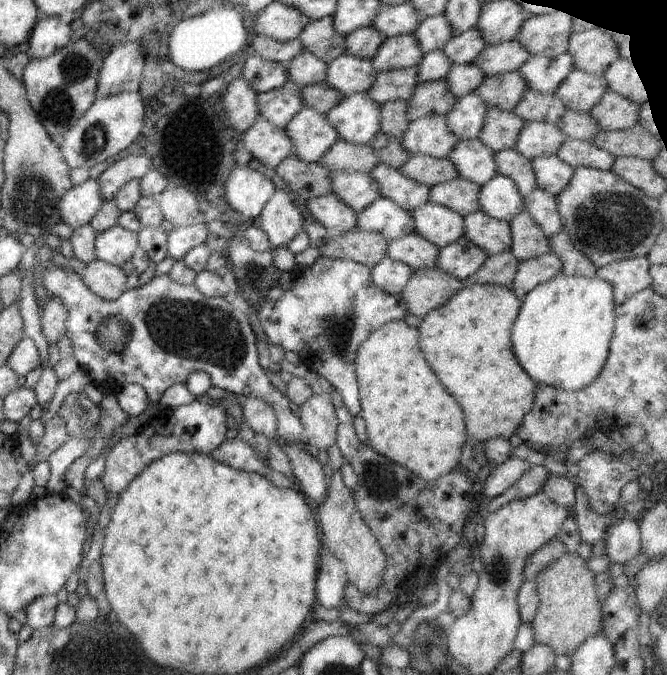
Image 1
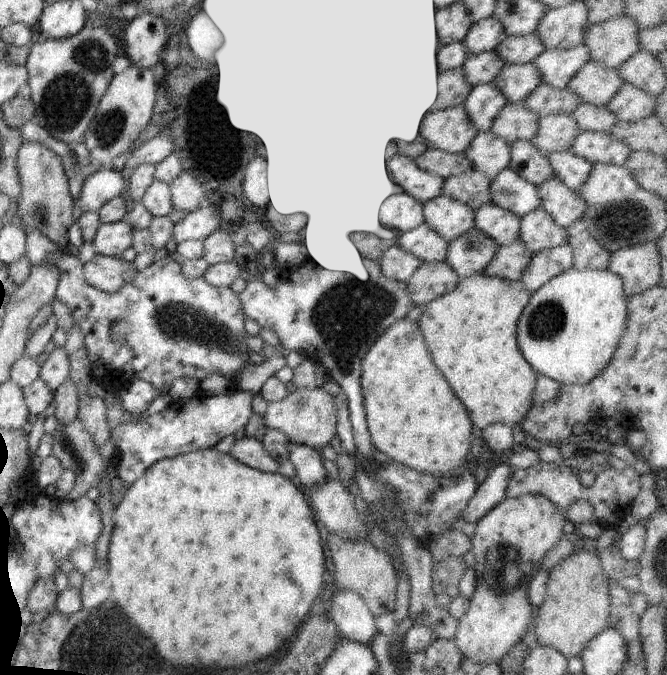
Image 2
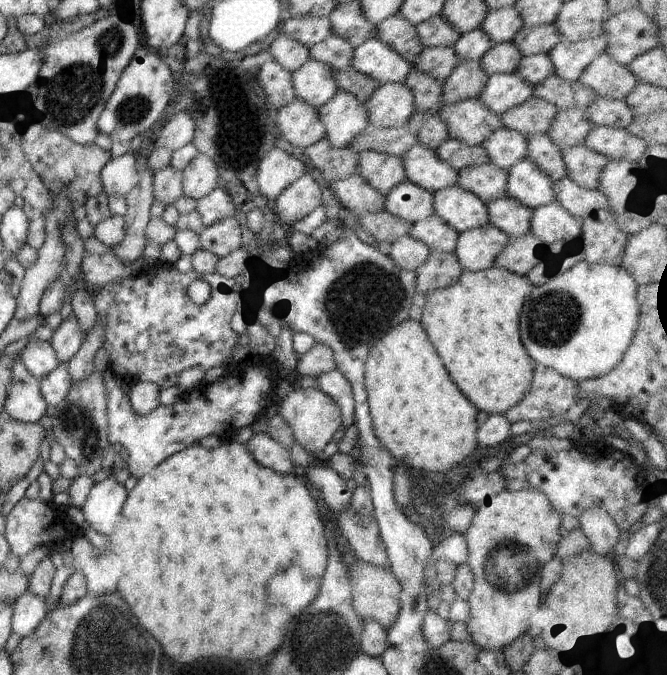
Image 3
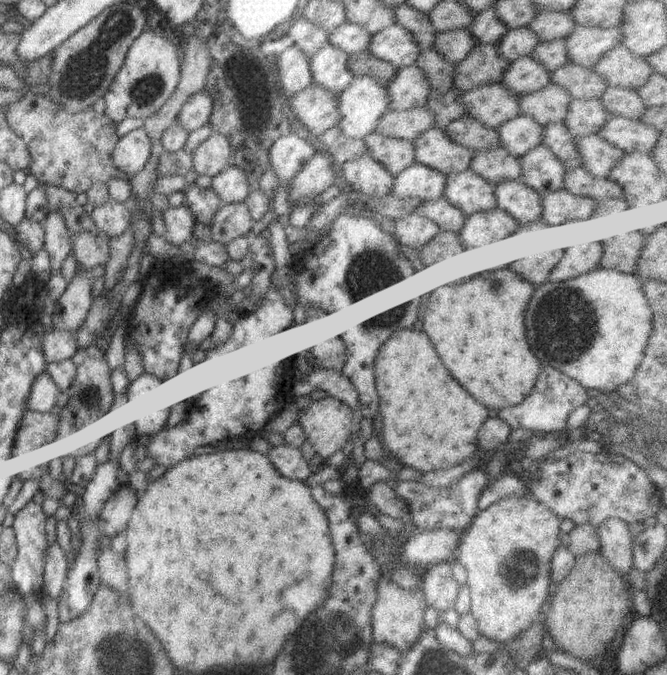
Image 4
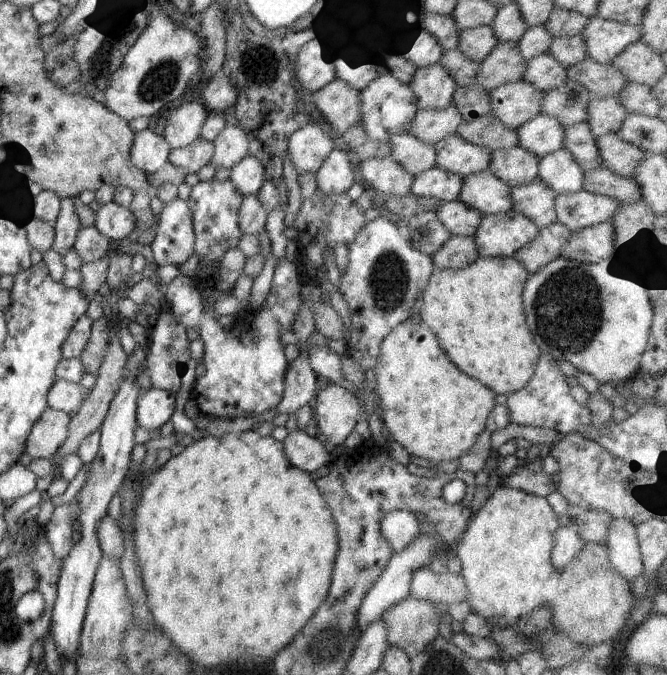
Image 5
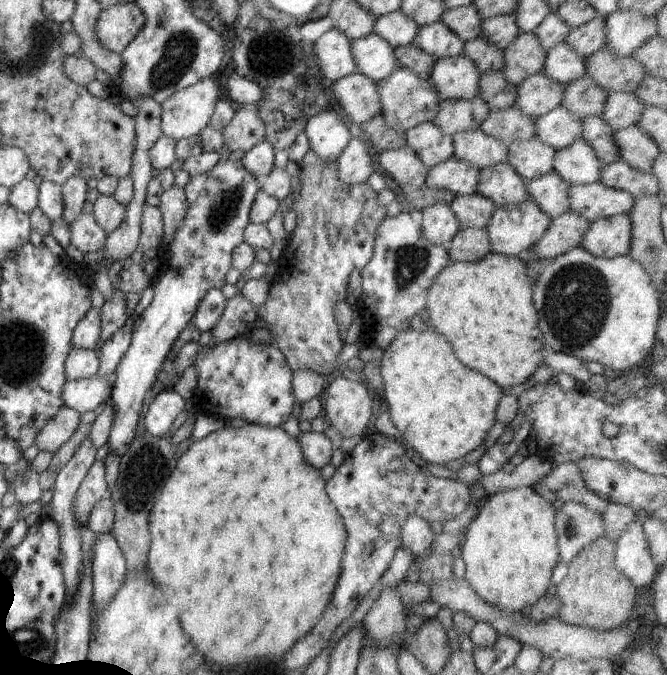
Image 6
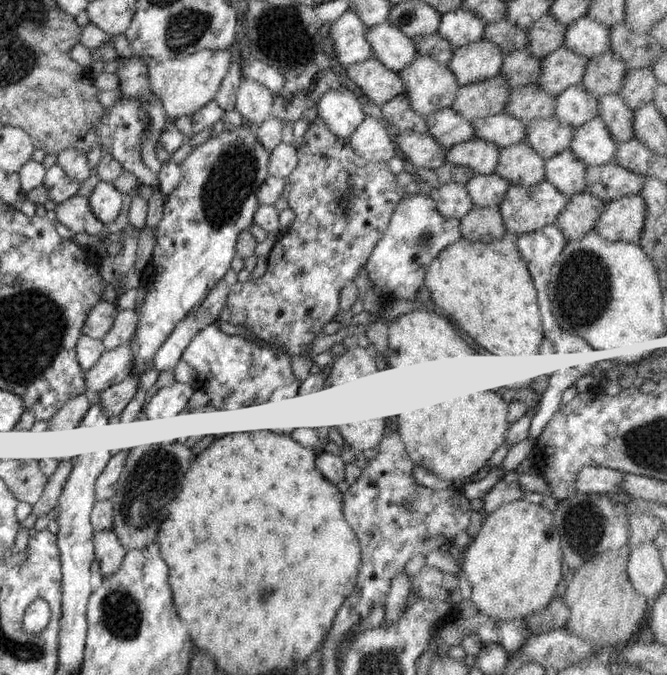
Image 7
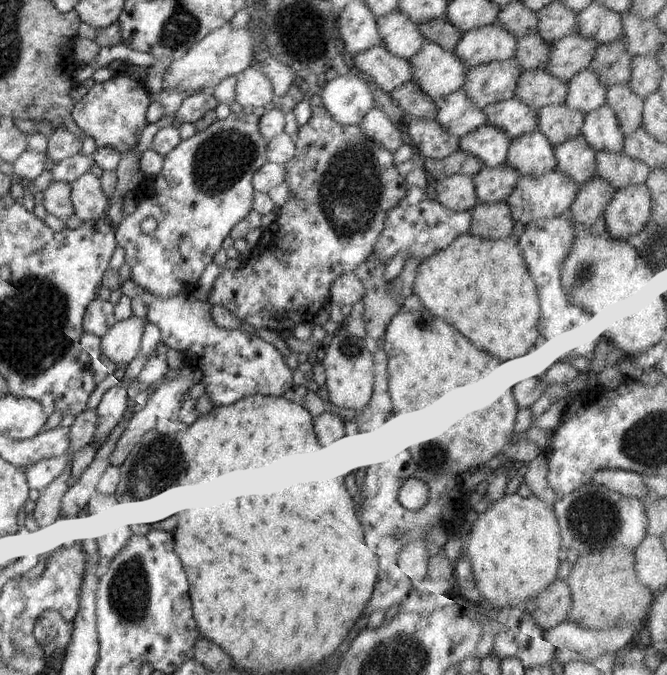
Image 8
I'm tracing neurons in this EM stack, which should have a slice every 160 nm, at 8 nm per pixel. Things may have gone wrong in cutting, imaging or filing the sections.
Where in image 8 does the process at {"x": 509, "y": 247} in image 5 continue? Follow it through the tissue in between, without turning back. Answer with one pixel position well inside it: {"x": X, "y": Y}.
{"x": 551, "y": 196}

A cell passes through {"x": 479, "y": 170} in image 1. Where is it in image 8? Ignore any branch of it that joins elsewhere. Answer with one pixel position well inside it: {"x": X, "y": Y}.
{"x": 586, "y": 91}

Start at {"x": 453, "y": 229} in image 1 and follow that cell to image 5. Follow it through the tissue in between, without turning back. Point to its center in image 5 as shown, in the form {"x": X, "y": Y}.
{"x": 490, "y": 194}

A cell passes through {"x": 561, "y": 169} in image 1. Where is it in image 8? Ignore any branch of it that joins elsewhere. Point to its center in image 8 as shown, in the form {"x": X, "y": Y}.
{"x": 661, "y": 119}

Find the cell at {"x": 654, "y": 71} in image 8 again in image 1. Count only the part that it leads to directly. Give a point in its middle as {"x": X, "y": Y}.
{"x": 536, "y": 140}

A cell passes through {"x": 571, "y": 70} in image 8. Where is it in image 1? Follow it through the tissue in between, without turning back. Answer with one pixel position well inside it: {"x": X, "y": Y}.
{"x": 429, "y": 137}

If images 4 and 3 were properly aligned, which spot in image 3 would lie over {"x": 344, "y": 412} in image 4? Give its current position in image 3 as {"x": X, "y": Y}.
{"x": 341, "y": 403}

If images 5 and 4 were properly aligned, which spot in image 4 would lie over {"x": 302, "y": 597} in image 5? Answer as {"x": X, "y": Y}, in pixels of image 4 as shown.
{"x": 305, "y": 604}

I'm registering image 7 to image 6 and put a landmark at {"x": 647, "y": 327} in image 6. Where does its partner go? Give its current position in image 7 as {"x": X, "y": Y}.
{"x": 647, "y": 323}

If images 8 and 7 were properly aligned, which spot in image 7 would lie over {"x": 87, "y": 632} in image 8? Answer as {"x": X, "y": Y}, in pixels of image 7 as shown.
{"x": 78, "y": 632}

